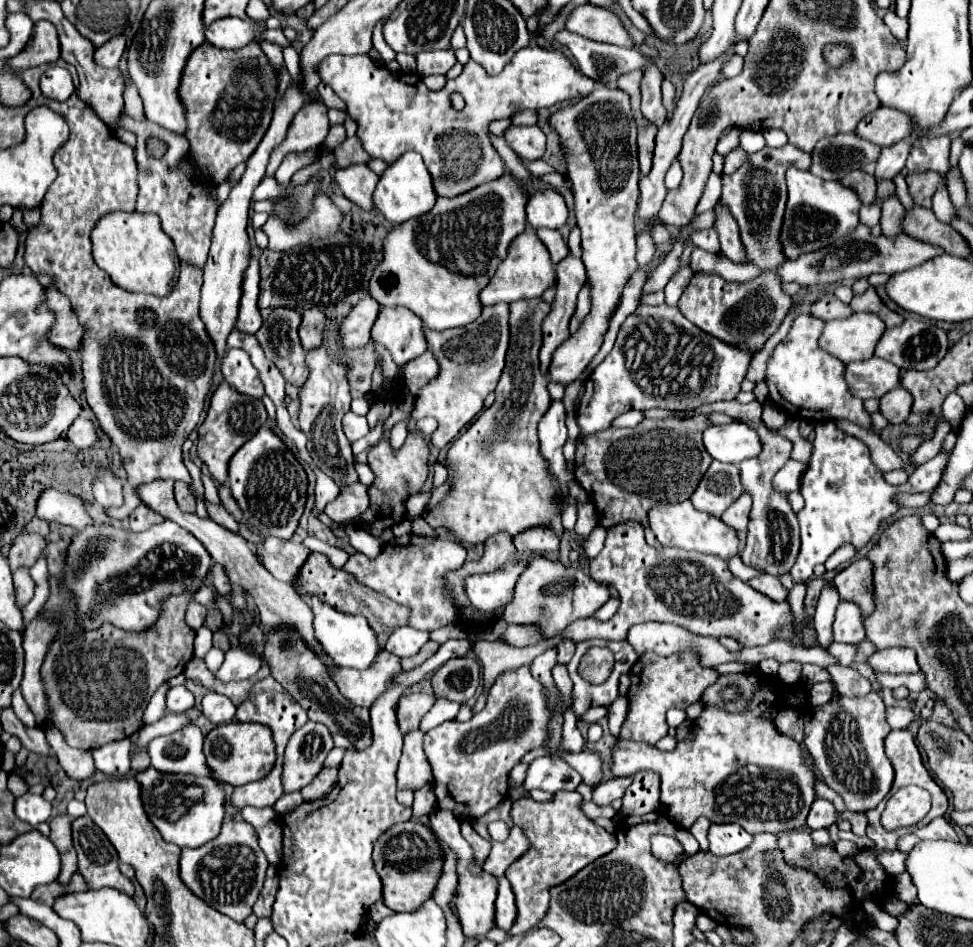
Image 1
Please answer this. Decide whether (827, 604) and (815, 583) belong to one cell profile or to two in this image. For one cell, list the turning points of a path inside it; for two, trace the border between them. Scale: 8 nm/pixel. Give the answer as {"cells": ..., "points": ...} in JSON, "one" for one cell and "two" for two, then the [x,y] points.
{"cells":"two","points":[[813,609],[817,604],[817,599],[819,598],[822,588],[824,588],[825,585],[831,583]]}

